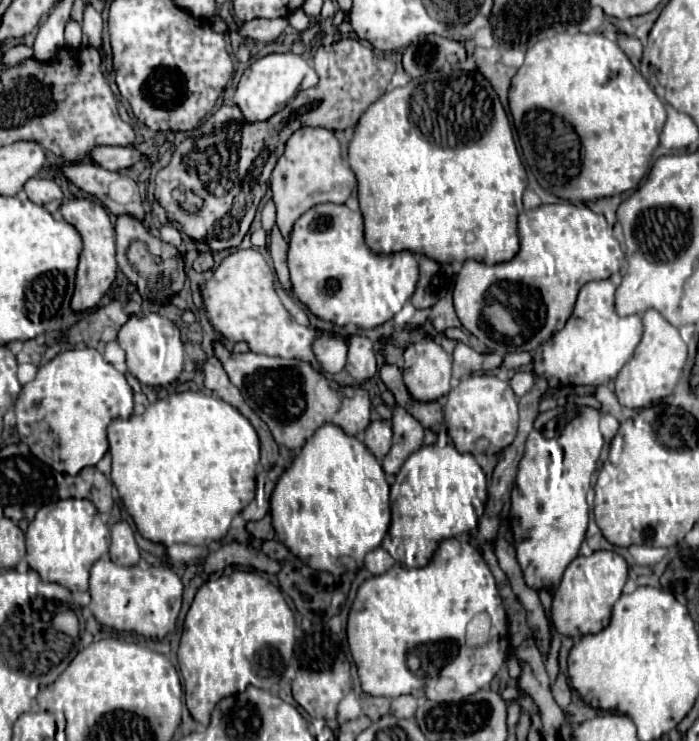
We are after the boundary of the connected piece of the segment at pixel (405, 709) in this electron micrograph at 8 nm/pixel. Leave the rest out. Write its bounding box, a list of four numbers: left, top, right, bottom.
[391,696,417,718]

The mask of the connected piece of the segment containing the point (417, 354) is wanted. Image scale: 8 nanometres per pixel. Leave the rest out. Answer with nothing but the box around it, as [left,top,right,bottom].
[403,340,451,402]

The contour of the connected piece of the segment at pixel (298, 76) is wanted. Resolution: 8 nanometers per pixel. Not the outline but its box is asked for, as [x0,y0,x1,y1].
[233,52,319,122]

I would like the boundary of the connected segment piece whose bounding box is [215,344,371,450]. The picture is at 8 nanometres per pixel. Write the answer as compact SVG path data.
M223 344L215 346L215 356L223 362L229 380L241 390L251 410L269 426L275 442L291 450L299 450L305 440L325 422L333 422L353 436L365 430L371 422L371 400L365 388L341 386L327 380L305 360L263 356L255 352L233 354L225 350Z

